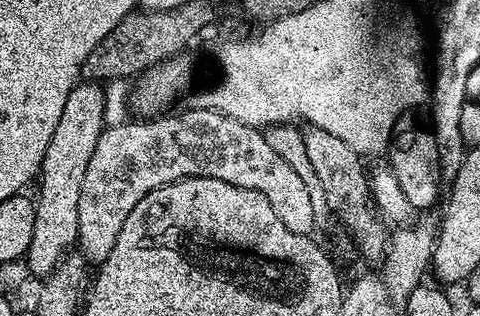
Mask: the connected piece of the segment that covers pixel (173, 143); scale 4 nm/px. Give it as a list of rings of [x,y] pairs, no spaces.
[[[186,109],[180,114],[167,112],[150,120],[128,120],[116,126],[107,126],[101,132],[97,148],[93,148],[93,156],[89,156],[85,180],[81,180],[81,196],[77,208],[77,250],[88,263],[101,264],[107,259],[109,252],[113,252],[113,244],[117,244],[117,232],[121,232],[121,224],[125,224],[129,212],[133,212],[133,208],[137,208],[137,204],[141,204],[149,192],[182,178],[225,180],[225,184],[261,192],[261,196],[273,204],[273,212],[277,212],[281,224],[285,224],[289,232],[306,235],[312,233],[311,229],[315,226],[315,206],[311,203],[312,187],[302,181],[289,164],[269,148],[260,127],[233,120],[216,110]]]

